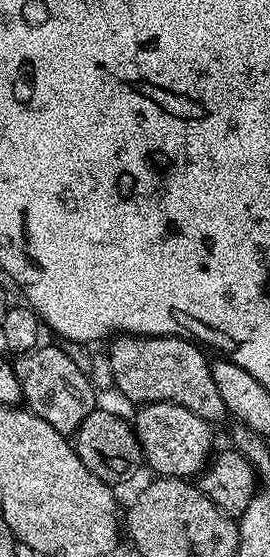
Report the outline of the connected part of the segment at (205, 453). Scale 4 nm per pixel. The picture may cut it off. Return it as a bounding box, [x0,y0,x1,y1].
[132,402,212,480]

